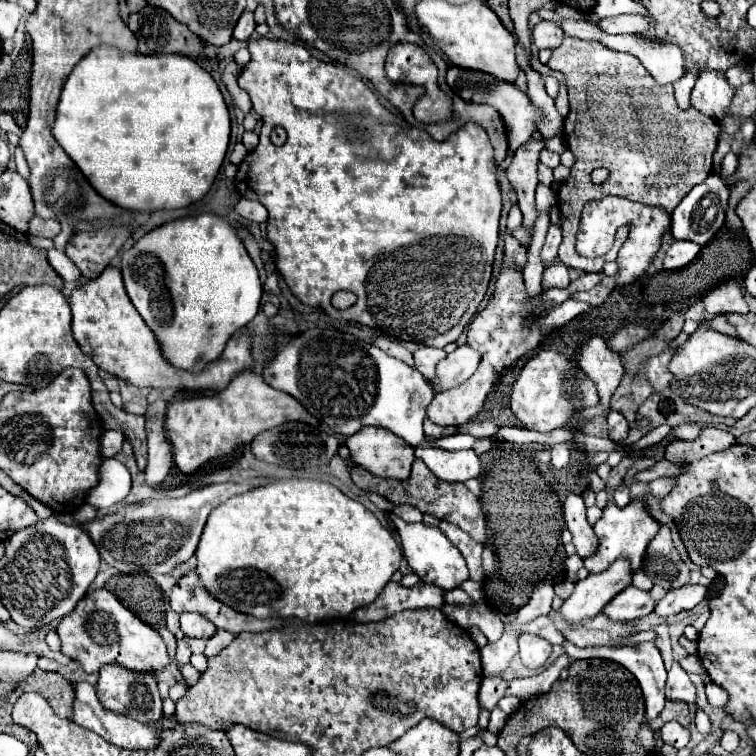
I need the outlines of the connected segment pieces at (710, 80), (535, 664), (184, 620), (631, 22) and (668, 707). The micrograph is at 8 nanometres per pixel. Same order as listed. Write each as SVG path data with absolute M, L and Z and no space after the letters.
M702 71L692 89L692 107L708 117L726 117L736 89L722 71Z
M532 633L520 635L520 659L524 667L540 669L546 663L550 651L552 651L552 645L546 639Z
M198 613L180 615L180 629L186 637L198 637L198 639L208 639L216 633L216 627Z
M618 15L618 17L608 17L600 21L600 29L606 33L646 33L652 29L652 19L642 17L642 15Z
M666 701L662 713L658 715L658 721L656 721L656 727L660 729L664 723L668 721L678 721L682 727L690 727L692 723L692 717L690 717L690 711L688 711L688 705L684 705L681 701Z

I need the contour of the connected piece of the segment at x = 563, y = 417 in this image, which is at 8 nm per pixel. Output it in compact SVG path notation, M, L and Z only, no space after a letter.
M540 351L534 355L522 369L520 377L516 379L512 387L510 407L516 415L516 419L526 427L534 431L552 431L556 427L564 427L572 413L594 407L600 401L596 383L586 375L582 369L578 369L566 355L556 351Z

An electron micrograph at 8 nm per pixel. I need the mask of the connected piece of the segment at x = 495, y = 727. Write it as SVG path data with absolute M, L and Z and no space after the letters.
M498 707L492 711L492 717L490 717L490 725L488 725L488 731L490 733L498 733L502 727L504 727L504 723L506 723L506 719L508 719L508 715L506 713L502 713Z

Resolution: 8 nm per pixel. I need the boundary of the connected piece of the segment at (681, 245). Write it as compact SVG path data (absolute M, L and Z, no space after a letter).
M674 241L664 257L664 269L682 269L698 255L700 245L692 241Z

